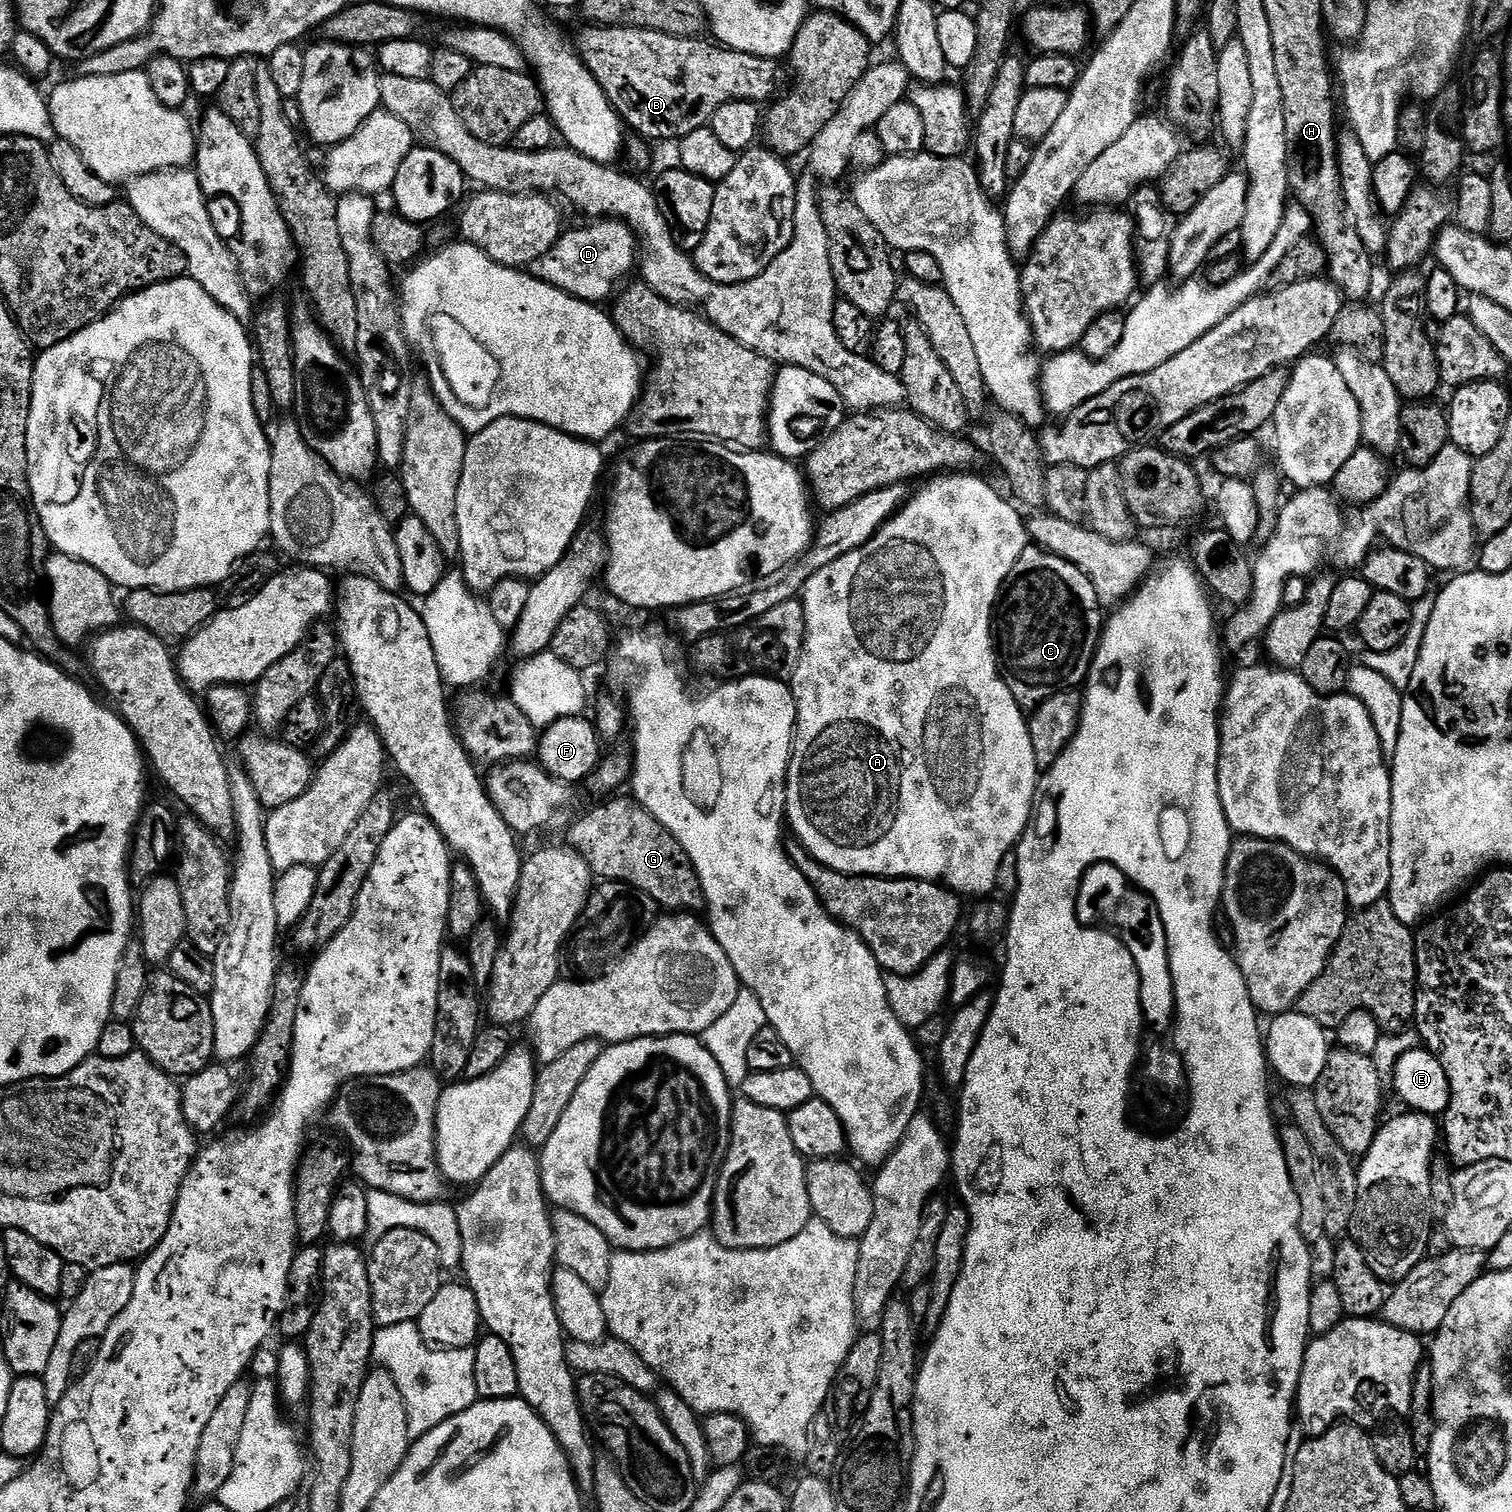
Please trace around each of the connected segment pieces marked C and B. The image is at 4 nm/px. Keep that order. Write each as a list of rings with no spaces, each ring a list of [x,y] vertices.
[[[1025,548],[1018,562],[1014,562],[1014,570],[1010,570],[1005,578],[998,601],[1000,674],[1021,708],[1035,710],[1056,695],[1058,690],[1076,690],[1087,681],[1105,623],[1106,612],[1098,594],[1090,578],[1086,578],[1086,574],[1082,574],[1078,566],[1044,551],[1043,548]]]
[[[584,27],[588,28],[582,29],[580,37],[575,37],[574,40],[574,48],[580,61],[590,70],[590,74],[594,74],[598,86],[602,86],[606,98],[616,109],[621,121],[631,131],[633,128],[637,137],[648,142],[679,142],[686,134],[705,127],[711,121],[714,110],[718,110],[718,106],[726,106],[726,102],[735,100],[771,101],[781,91],[780,83],[784,80],[784,72],[780,69],[779,59],[771,60],[765,56],[736,52],[732,48],[717,46],[715,43],[707,44],[704,38],[671,36],[645,28]]]

